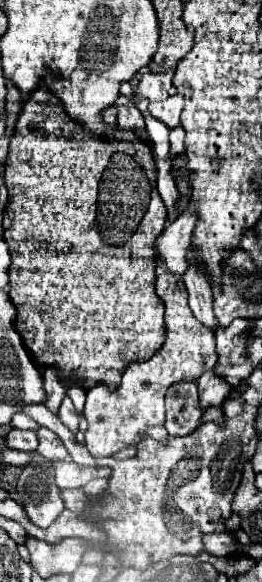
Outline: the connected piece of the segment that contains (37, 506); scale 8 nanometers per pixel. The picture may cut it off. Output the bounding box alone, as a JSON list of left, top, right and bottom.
[16,464,64,528]

